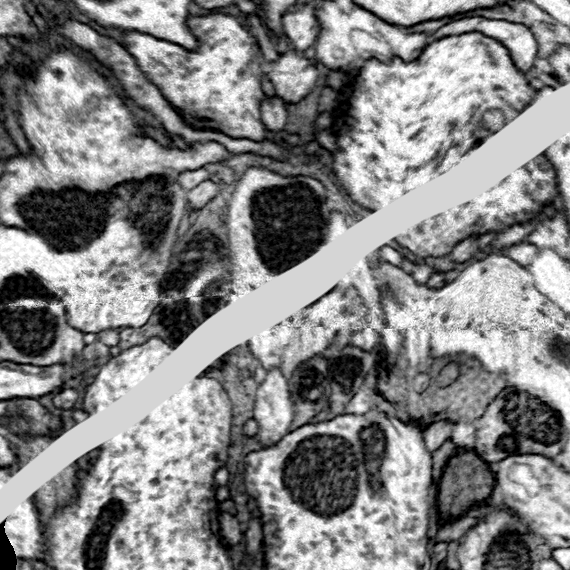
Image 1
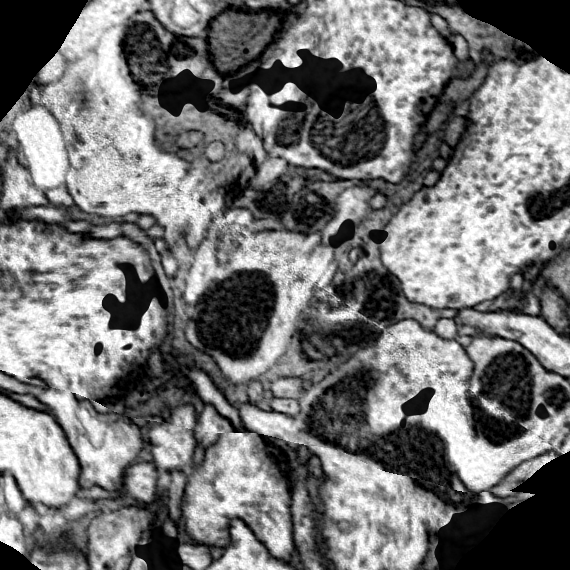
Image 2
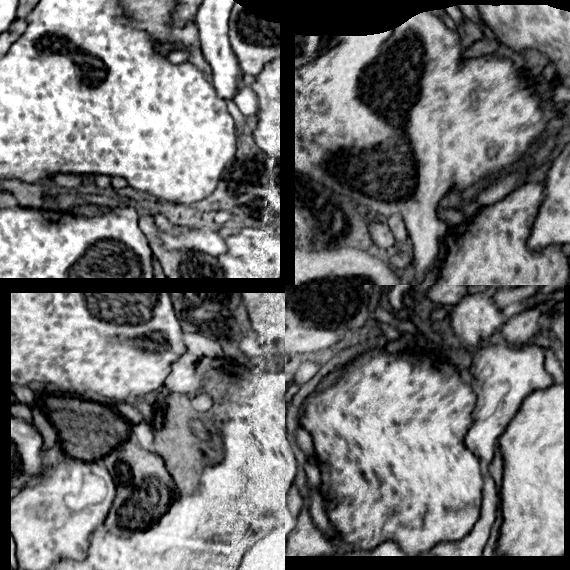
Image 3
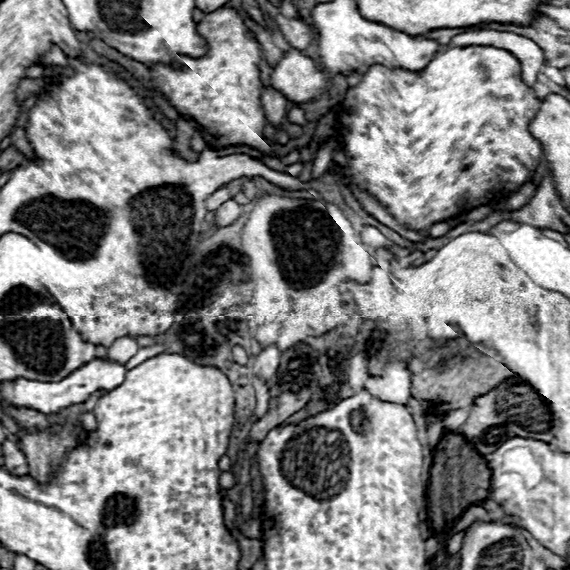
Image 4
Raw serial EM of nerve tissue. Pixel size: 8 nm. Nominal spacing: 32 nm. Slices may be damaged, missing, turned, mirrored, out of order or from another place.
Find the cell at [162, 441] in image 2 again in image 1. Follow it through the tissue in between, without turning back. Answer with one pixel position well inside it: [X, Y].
[294, 78]

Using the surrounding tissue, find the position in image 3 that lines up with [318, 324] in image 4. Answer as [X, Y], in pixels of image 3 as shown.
[258, 314]

